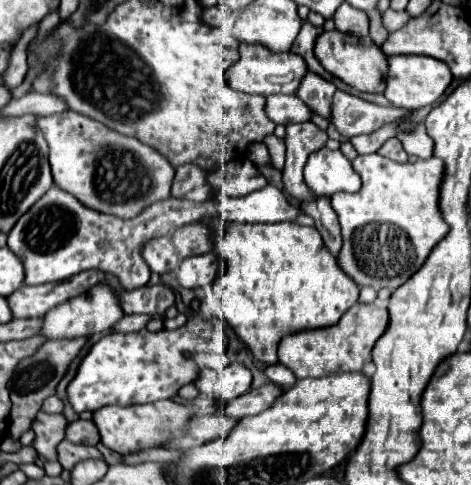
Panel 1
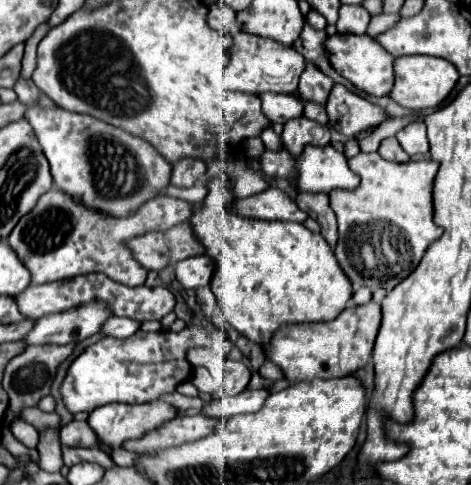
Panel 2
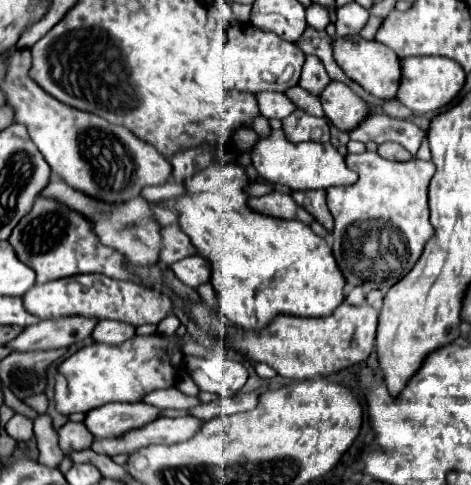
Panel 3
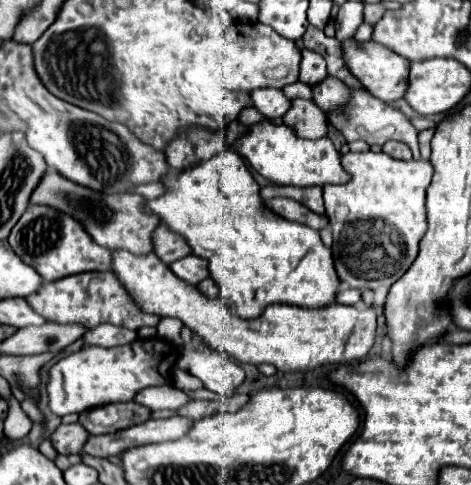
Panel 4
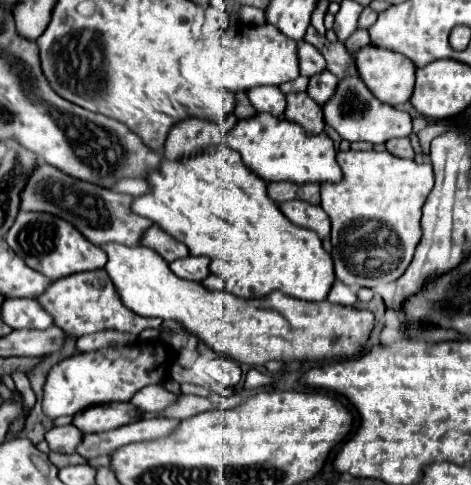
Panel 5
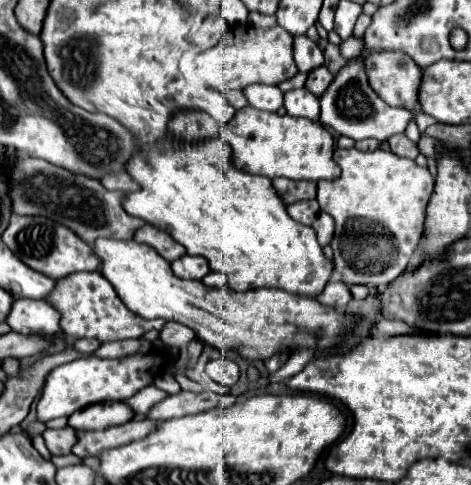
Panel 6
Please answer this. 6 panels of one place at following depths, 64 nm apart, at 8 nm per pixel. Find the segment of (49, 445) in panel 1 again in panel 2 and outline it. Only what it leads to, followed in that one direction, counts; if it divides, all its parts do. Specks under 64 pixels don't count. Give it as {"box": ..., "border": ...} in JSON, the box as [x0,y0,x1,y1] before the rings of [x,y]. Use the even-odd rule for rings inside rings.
{"box":[22,408,60,430],"border":[[[22,408],[22,418],[32,424],[36,430],[40,428],[46,428],[46,426],[54,426],[54,429],[60,429],[60,418],[52,412],[52,414],[46,414],[38,408]]]}

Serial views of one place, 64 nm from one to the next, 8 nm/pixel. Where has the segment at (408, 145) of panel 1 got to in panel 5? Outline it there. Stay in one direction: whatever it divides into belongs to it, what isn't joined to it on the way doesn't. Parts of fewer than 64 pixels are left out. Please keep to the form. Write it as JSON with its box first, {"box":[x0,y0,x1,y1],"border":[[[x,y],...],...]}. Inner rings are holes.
{"box":[322,74,412,144],"border":[[[358,74],[342,78],[336,86],[334,96],[322,106],[322,110],[324,110],[324,122],[328,126],[332,126],[344,140],[350,140],[350,142],[366,140],[366,142],[372,142],[372,144],[382,144],[390,138],[408,136],[412,132],[410,114],[380,102],[368,90],[368,86],[364,86],[364,80]]]}

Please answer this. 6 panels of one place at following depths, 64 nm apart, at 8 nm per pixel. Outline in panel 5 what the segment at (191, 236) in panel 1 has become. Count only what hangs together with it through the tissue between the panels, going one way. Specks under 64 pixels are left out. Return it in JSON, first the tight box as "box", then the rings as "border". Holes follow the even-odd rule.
{"box":[142,224,188,262],"border":[[[152,224],[144,234],[142,234],[142,244],[156,250],[166,262],[174,262],[178,258],[184,258],[188,256],[188,248],[174,240],[168,232],[164,232],[160,226]]]}

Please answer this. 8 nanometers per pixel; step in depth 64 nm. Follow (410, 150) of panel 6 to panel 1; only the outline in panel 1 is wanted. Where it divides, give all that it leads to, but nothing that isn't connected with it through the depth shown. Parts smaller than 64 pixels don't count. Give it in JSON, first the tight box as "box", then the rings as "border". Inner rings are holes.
{"box":[378,138,408,162],"border":[[[398,138],[386,140],[384,146],[378,150],[378,154],[380,156],[386,156],[386,158],[390,158],[394,162],[408,162],[408,154],[404,152],[404,148],[402,148],[402,144],[400,144]]]}

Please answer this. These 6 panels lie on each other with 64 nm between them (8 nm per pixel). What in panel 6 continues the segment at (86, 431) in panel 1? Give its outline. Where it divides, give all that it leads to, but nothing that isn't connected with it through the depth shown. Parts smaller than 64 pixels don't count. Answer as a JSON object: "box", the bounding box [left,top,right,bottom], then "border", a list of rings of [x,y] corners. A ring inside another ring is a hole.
{"box":[44,426,76,456],"border":[[[66,426],[62,430],[46,430],[44,440],[46,440],[50,454],[54,454],[54,456],[70,454],[70,448],[76,444],[76,432],[70,426]]]}

